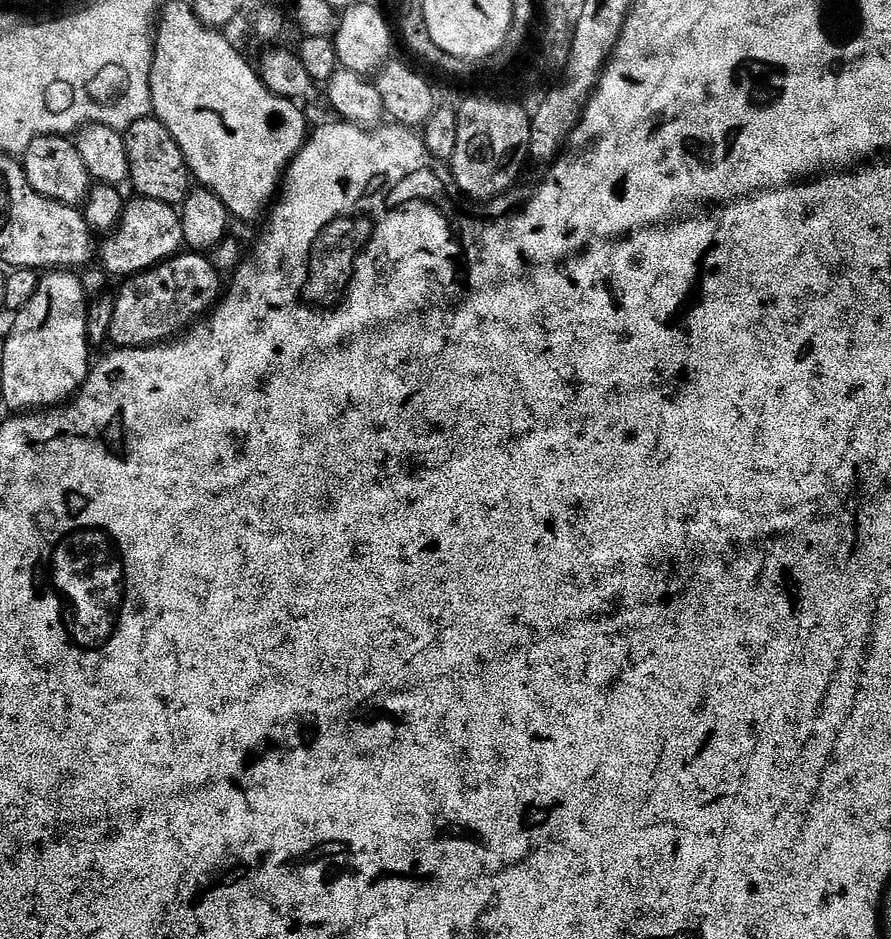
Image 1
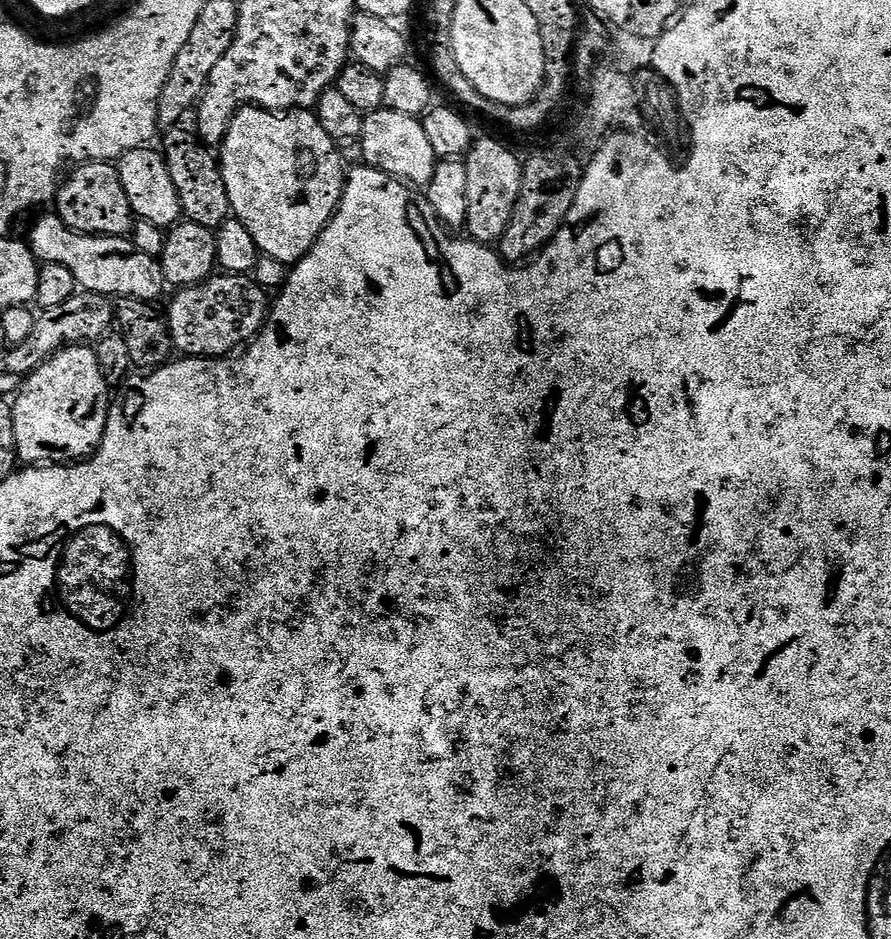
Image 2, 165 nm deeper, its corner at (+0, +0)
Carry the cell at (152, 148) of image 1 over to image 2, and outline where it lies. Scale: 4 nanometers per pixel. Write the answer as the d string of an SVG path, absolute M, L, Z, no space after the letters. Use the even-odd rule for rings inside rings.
M169 131L164 140L162 155L166 166L174 169L174 190L178 190L181 213L189 221L216 230L229 215L228 195L224 179L220 177L217 157L209 145L201 140L195 131Z

